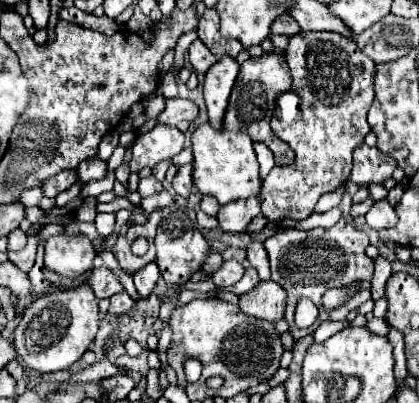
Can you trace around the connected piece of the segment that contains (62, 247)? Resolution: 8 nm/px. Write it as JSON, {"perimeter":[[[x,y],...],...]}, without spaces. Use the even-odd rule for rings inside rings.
{"perimeter":[[[63,232],[51,236],[45,242],[45,248],[47,248],[47,256],[45,256],[47,268],[55,270],[65,278],[77,278],[87,270],[91,270],[93,258],[97,256],[89,238],[85,236],[69,238]]]}

